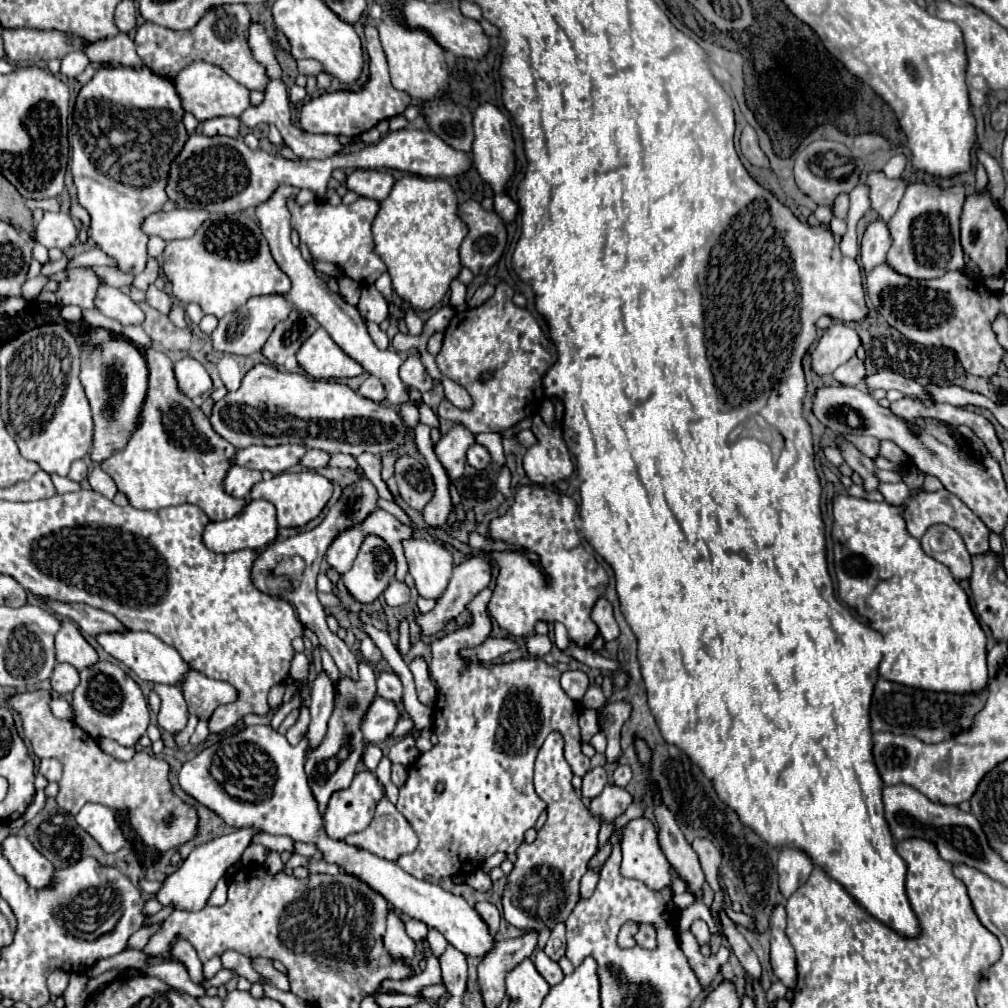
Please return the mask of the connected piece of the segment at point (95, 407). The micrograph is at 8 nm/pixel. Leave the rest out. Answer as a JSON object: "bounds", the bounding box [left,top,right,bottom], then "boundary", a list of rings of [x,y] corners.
{"bounds":[78,328,148,462],"boundary":[[[96,328],[94,332],[78,338],[82,348],[82,372],[80,380],[86,388],[94,416],[94,444],[90,456],[94,462],[106,460],[114,450],[126,446],[128,438],[136,430],[138,414],[146,398],[148,388],[148,368],[144,354],[130,344],[126,338],[114,336],[106,328]]]}

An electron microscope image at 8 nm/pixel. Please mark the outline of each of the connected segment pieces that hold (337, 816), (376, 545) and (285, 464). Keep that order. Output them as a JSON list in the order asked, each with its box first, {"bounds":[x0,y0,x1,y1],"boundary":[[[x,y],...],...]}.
[{"bounds":[324,770,382,840],"boundary":[[[368,770],[358,772],[350,788],[340,790],[330,798],[324,816],[326,834],[334,840],[340,840],[348,834],[362,832],[370,824],[380,798],[382,784],[378,782],[378,778]]]},{"bounds":[342,534,396,604],"boundary":[[[368,534],[360,546],[354,566],[342,574],[342,580],[358,602],[370,604],[394,580],[394,572],[396,562],[390,546],[382,538]]]},{"bounds":[234,444,308,474],"boundary":[[[282,444],[282,446],[248,446],[236,452],[234,464],[254,470],[270,470],[272,474],[282,474],[288,468],[296,466],[306,454],[308,446],[300,444]]]}]

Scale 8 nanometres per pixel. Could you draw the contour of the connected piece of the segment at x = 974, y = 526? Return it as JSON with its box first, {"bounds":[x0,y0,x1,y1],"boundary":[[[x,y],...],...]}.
{"bounds":[878,482,988,554],"boundary":[[[904,482],[898,484],[880,484],[878,492],[884,496],[884,500],[892,506],[902,506],[902,516],[906,520],[906,528],[914,538],[922,538],[922,534],[934,526],[934,524],[946,524],[950,528],[954,528],[970,554],[984,554],[988,552],[988,528],[984,526],[984,522],[972,512],[968,510],[968,506],[964,506],[964,502],[960,502],[960,498],[956,498],[956,494],[948,492],[948,490],[936,490],[936,492],[926,492],[926,490],[918,490],[918,492],[910,492],[910,488]]]}

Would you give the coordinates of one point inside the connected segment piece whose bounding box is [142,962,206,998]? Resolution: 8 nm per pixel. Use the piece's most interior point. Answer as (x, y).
(174, 974)

